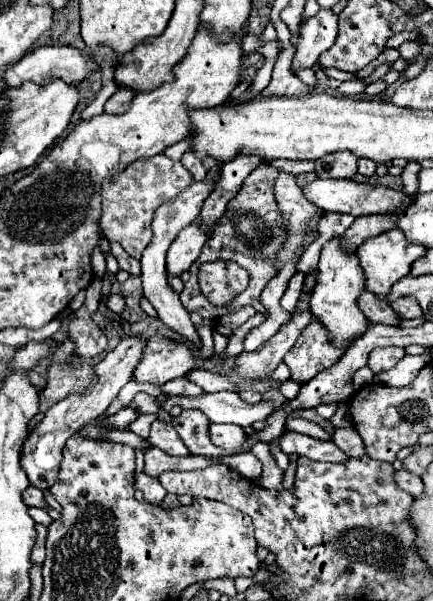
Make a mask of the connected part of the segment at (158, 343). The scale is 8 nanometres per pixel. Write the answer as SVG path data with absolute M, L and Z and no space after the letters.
M157 335L147 341L143 361L135 367L133 381L163 385L171 379L185 377L191 369L195 369L195 351L187 345Z

